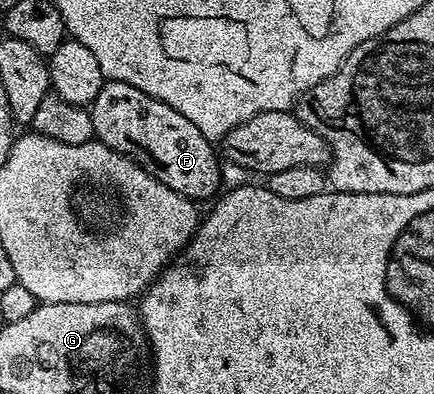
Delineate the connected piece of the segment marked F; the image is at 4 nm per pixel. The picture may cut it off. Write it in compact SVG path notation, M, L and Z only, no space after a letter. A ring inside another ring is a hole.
M108 80L89 105L89 111L95 139L100 144L135 160L145 171L169 186L169 190L196 202L210 201L220 191L221 160L216 145L201 134L195 120L185 118L185 114L177 114L173 106L165 106L165 102L149 98L149 94L141 94L141 90L137 90L137 86L129 86L129 82Z

